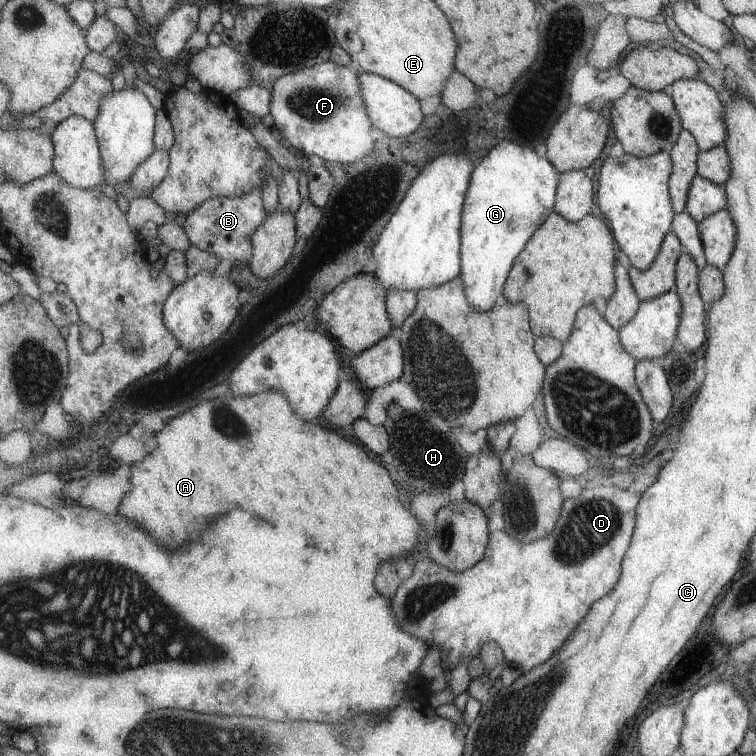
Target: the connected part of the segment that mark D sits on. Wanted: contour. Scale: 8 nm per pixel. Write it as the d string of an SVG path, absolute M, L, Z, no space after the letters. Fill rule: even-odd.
M615 486L581 490L577 498L563 502L563 516L559 516L559 524L555 524L549 536L523 543L506 532L494 531L490 534L487 554L460 573L443 568L432 560L415 562L411 576L402 580L391 596L391 612L397 618L398 627L425 641L429 649L437 646L447 675L457 664L468 666L468 662L478 656L482 644L491 641L502 650L505 665L519 668L522 673L530 671L561 648L586 618L590 608L618 585L621 563L633 538L640 499L626 488Z

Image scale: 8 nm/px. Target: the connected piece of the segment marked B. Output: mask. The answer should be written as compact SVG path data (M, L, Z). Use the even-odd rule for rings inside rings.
M255 187L248 195L215 197L204 200L193 212L185 216L182 228L191 245L215 254L217 258L233 260L233 266L247 264L253 250L251 238L265 218L260 190Z

